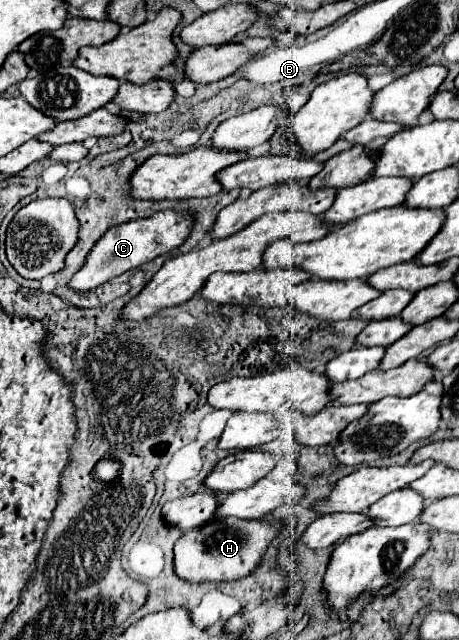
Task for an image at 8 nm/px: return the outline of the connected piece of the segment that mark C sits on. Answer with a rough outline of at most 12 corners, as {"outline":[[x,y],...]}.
{"outline":[[159,211],[109,229],[69,285],[95,289],[175,247],[191,215]]}

